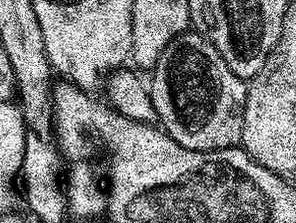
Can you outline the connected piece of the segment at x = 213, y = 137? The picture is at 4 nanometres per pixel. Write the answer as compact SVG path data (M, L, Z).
M200 33L178 35L162 51L150 73L150 92L156 121L182 147L190 151L218 151L241 144L248 94L245 78L234 75L226 67L226 59Z

